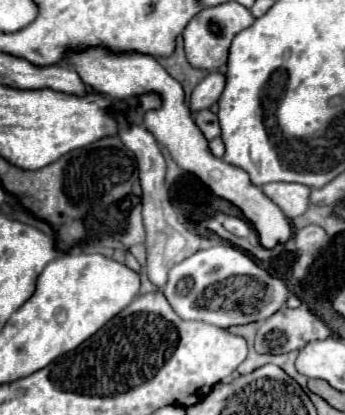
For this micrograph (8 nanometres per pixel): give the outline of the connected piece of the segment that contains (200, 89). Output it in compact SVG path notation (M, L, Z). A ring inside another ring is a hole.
M218 72L208 74L192 92L192 98L190 98L192 114L196 114L200 110L206 110L214 102L218 102L222 90L224 90L224 74L218 74Z

